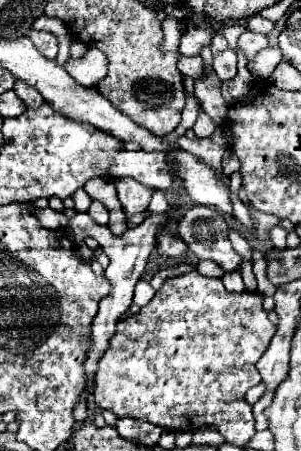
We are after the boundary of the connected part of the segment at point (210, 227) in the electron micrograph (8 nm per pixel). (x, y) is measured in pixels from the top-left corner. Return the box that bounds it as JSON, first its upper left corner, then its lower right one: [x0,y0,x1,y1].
[178,206,258,292]

